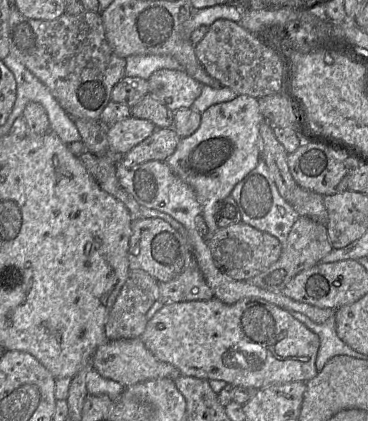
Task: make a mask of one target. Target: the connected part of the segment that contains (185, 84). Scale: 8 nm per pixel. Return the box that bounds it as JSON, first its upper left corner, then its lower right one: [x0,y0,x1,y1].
[147,69,204,112]

